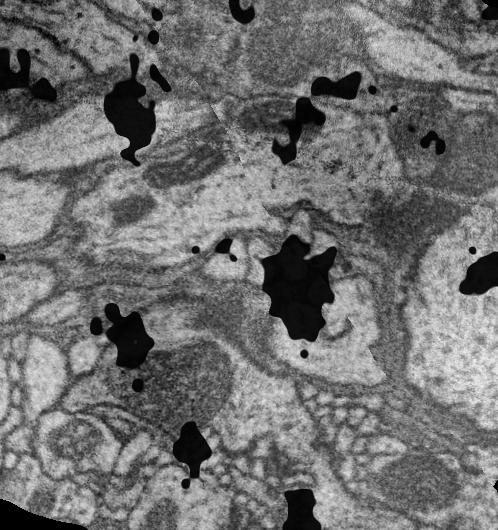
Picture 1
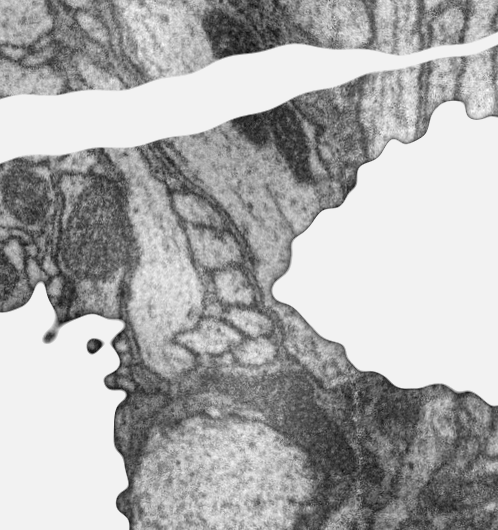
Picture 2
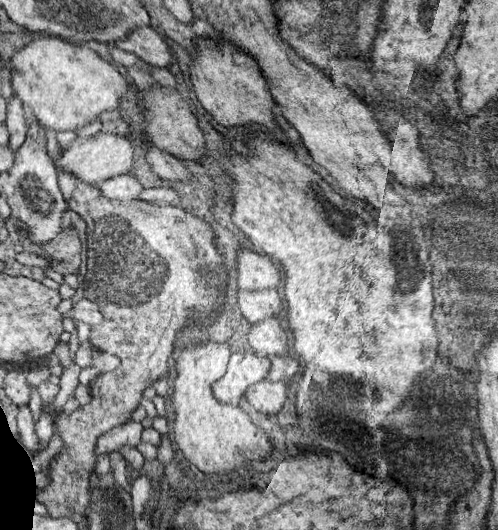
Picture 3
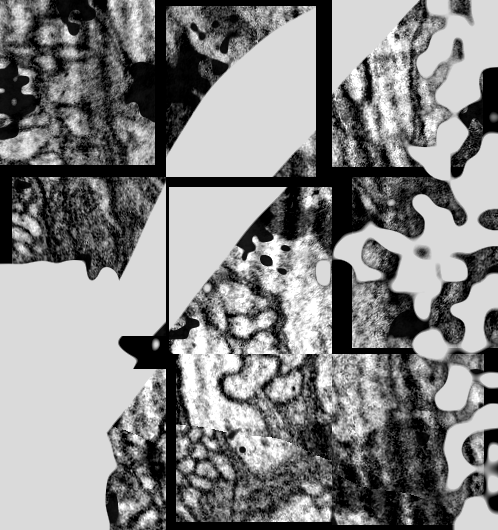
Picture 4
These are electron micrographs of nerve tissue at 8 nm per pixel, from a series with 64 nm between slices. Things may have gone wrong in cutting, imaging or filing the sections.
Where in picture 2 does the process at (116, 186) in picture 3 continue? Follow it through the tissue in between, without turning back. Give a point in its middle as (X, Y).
(80, 160)

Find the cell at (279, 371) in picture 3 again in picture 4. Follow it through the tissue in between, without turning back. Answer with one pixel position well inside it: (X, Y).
(289, 359)

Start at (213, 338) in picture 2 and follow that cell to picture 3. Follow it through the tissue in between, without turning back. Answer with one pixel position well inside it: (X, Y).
(242, 370)

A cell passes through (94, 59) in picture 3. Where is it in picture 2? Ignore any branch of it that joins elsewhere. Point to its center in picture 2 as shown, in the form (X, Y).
(2, 3)

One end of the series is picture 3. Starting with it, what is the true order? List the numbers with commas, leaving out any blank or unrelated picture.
3, 1, 4, 2

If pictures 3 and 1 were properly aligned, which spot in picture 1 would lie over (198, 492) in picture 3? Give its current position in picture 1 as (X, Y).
(407, 351)

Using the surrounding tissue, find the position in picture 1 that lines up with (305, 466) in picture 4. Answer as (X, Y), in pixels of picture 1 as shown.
(369, 297)

